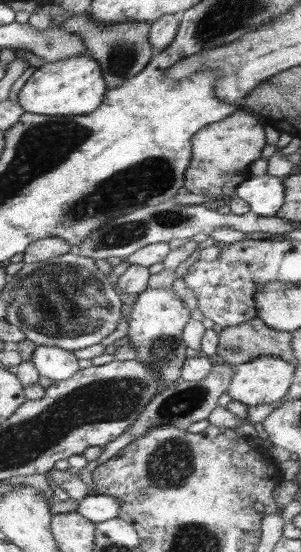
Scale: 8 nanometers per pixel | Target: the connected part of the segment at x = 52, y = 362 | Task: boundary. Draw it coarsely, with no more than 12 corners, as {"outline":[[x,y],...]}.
{"outline":[[38,346],[32,362],[52,382],[70,379],[78,357]]}

